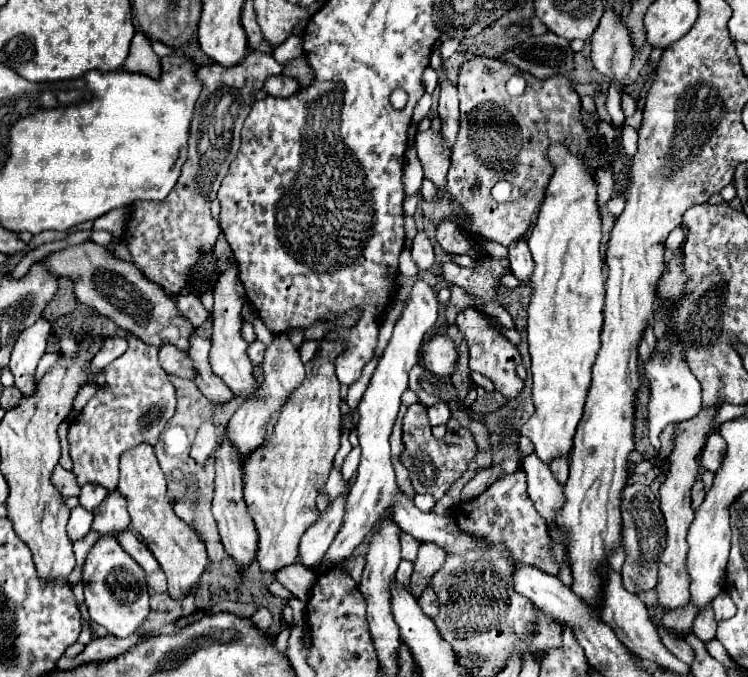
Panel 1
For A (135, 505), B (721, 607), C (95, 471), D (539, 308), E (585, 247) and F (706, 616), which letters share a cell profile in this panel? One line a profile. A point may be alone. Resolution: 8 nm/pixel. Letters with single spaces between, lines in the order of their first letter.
A
B
C
D E
F

